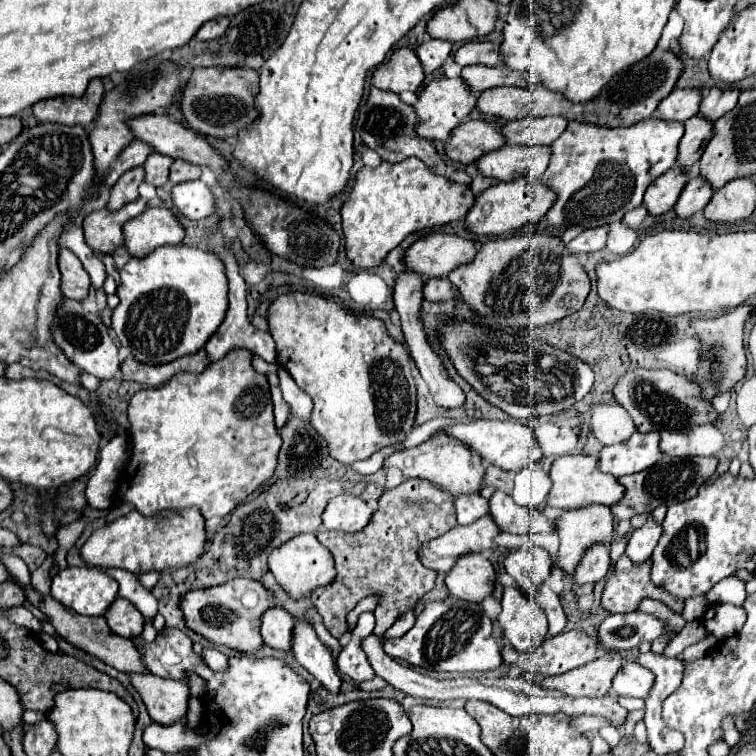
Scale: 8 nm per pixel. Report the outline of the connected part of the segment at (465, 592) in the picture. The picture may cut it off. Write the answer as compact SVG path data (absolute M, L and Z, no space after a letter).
M482 554L462 556L456 562L456 568L452 568L446 576L446 586L454 598L476 604L494 592L494 582L496 570Z

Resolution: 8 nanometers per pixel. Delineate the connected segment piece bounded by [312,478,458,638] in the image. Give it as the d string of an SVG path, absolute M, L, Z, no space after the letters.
M412 478L396 488L390 488L382 494L380 502L378 502L378 510L372 516L372 522L356 534L344 534L344 532L318 532L316 538L322 546L326 546L334 560L336 560L336 570L338 576L332 584L328 584L322 590L314 590L312 592L312 602L316 604L318 614L324 618L324 626L328 628L328 632L334 638L342 638L348 632L346 626L346 614L350 610L354 610L354 606L368 594L380 594L380 606L376 608L376 628L374 634L378 638L382 638L382 634L408 610L414 610L418 600L428 594L434 586L436 586L436 570L426 568L420 558L418 558L418 550L422 544L426 544L432 538L438 538L442 534L446 534L450 528L458 526L456 522L456 510L454 510L454 496L436 488L432 482L428 480L420 480L420 478Z

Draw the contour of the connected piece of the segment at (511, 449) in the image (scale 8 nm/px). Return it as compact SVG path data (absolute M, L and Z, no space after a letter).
M478 418L478 420L470 420L470 422L456 422L452 426L446 426L446 428L438 430L438 434L448 434L448 436L452 436L456 440L462 440L462 444L470 446L484 460L488 460L490 464L496 464L502 470L518 472L518 470L526 468L528 464L534 464L534 462L538 462L542 458L542 450L538 446L534 430L530 426L524 426L524 424L514 422L514 420Z

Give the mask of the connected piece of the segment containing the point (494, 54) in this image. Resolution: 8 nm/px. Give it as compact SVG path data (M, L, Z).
M466 42L456 50L452 60L460 66L468 64L484 64L484 66L500 66L500 46L492 42Z

